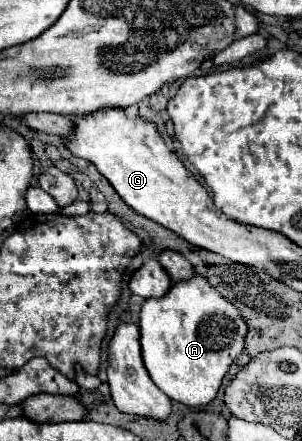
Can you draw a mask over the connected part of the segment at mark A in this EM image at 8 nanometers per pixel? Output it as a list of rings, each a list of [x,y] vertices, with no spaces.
[[[195,271],[191,279],[173,281],[167,295],[145,299],[139,331],[143,363],[153,383],[173,401],[199,407],[215,399],[221,379],[245,349],[249,327],[241,311],[211,287],[207,275]]]

